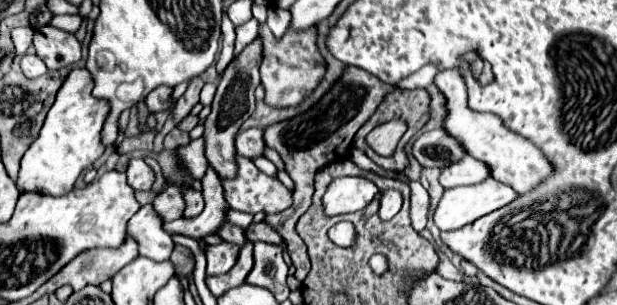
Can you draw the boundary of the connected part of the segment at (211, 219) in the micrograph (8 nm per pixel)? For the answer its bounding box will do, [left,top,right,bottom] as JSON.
[164,169,230,239]

